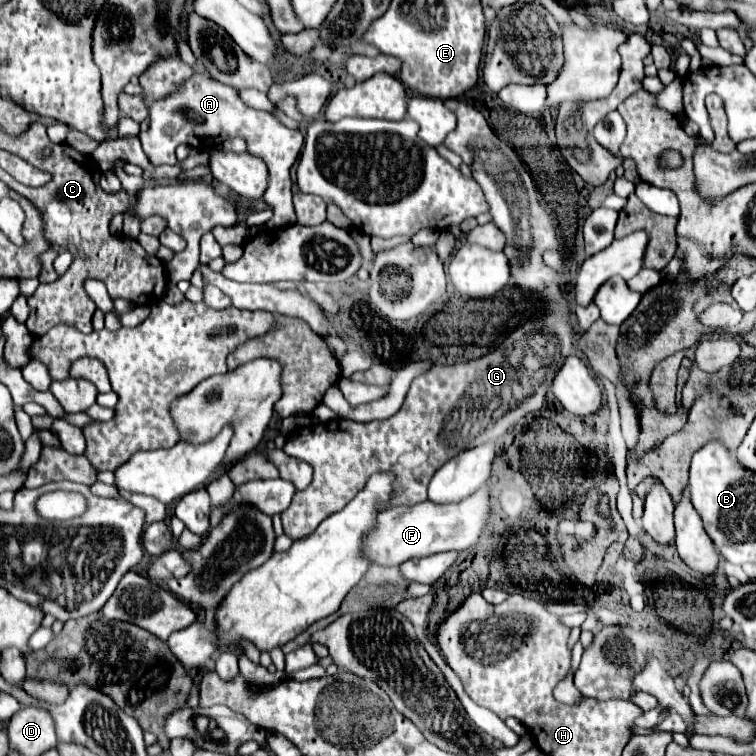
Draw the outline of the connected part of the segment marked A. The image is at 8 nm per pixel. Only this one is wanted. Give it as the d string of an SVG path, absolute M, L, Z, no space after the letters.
M192 75L190 79L180 83L176 91L154 101L148 113L150 113L150 127L146 133L140 133L140 141L144 141L144 153L148 155L154 167L176 165L174 151L178 145L188 145L194 149L210 149L210 145L218 145L224 139L242 137L246 141L248 153L264 159L270 171L270 183L264 193L264 201L272 205L274 217L268 221L268 227L280 229L296 223L290 191L292 187L290 167L296 163L304 143L304 135L298 129L288 129L282 123L278 123L270 113L244 105L236 89L218 83L206 75Z

